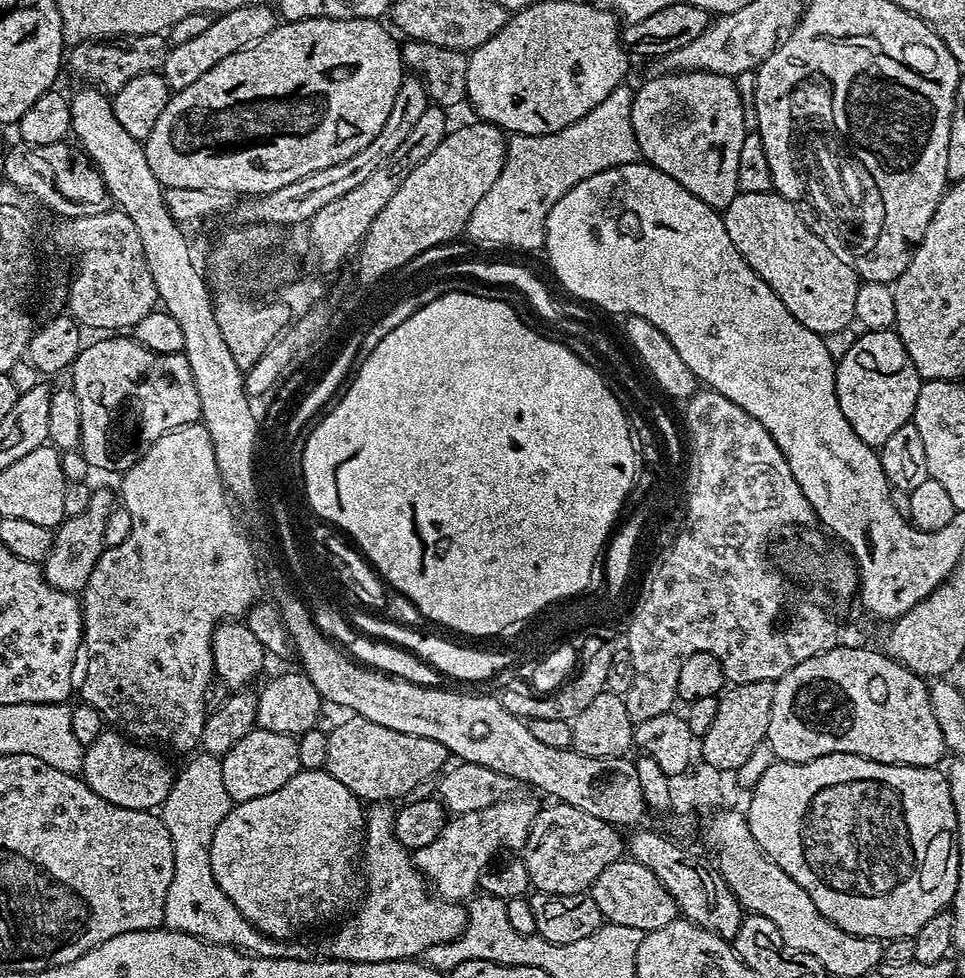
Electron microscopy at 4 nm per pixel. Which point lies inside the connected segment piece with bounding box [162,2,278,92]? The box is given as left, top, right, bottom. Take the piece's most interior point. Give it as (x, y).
(243, 27)

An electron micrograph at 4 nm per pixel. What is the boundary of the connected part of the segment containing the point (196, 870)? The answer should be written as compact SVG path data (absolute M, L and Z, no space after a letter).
M206 751L199 755L193 755L193 760L181 772L179 769L175 773L170 794L166 794L158 809L166 830L170 830L170 842L174 846L174 878L170 878L170 890L166 890L164 924L173 932L185 932L210 944L226 944L250 956L309 959L306 945L275 940L242 918L238 906L234 906L234 902L222 894L218 882L214 882L214 870L210 870L210 842L214 842L214 830L218 830L218 822L226 818L234 802L230 794L226 794L226 782L222 782L221 757Z

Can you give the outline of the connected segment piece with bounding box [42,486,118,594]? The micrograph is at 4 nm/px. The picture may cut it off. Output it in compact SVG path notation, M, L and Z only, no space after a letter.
M93 487L90 506L86 506L82 514L67 517L61 522L59 528L55 529L48 556L42 562L44 577L48 579L52 588L73 594L83 593L86 582L90 582L90 574L96 565L92 548L99 549L104 544L106 521L117 507L118 496L113 489L111 492L108 488Z

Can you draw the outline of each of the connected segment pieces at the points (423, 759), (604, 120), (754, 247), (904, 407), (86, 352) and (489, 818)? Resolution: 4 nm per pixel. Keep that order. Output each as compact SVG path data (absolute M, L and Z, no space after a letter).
M355 714L347 718L349 720L342 721L327 733L326 770L361 801L399 801L412 794L407 792L426 783L432 775L435 777L449 763L450 753L446 746L442 746L442 742L434 742L434 738L398 734L398 730L386 730L386 726L378 726L378 722L370 722Z
M621 86L606 97L598 106L594 106L594 110L590 110L590 114L586 114L578 122L574 122L570 126L566 126L566 130L558 130L554 134L546 134L545 136L517 136L515 134L507 137L508 149L506 150L506 158L502 166L502 174L498 174L498 182L494 182L494 186L490 186L490 190L486 190L486 195L482 198L482 202L478 202L478 206L474 206L474 214L470 214L468 219L468 227L466 236L472 240L477 240L480 244L493 244L496 248L509 248L512 252L537 252L539 253L544 247L544 227L546 226L546 218L550 214L550 210L554 206L554 202L558 202L558 198L562 198L562 194L566 194L566 190L570 190L574 186L578 186L578 182L582 182L582 178L590 178L592 174L598 174L602 170L610 170L619 164L637 163L640 156L640 147L634 138L634 126L632 125L632 97L633 89L628 86Z
M774 190L771 192L739 191L734 202L730 202L730 206L722 210L726 234L730 234L730 242L734 242L738 254L742 254L746 263L760 275L762 282L766 282L766 286L770 286L770 290L774 290L774 294L782 298L782 306L786 306L786 310L790 310L790 314L794 314L794 318L802 322L802 326L806 326L811 332L821 334L842 330L856 319L854 301L858 299L858 290L862 281L855 270L847 264L845 257L835 247L832 249L800 217L800 212L795 206L797 207L789 197L780 196Z
M867 330L858 337L854 346L846 350L846 354L836 365L836 393L838 406L842 406L842 414L846 414L846 422L850 422L850 430L862 438L871 448L880 449L890 437L902 426L906 426L914 414L914 406L918 402L918 390L922 381L914 362L910 362L910 354L906 354L906 346L902 346L902 338L894 330L887 332L869 332Z
M128 334L85 343L70 369L70 387L82 410L79 451L92 470L129 472L162 434L200 420L190 362L178 352L151 352Z
M509 795L482 810L470 814L452 816L444 825L442 834L434 842L415 849L416 868L434 889L435 895L449 902L464 902L477 891L478 874L488 864L493 863L499 848L523 849L526 838L538 811L528 796Z

